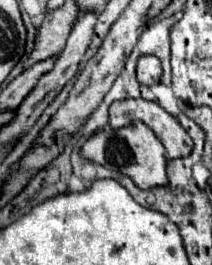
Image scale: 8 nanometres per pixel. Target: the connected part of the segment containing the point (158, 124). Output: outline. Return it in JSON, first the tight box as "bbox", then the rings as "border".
{"bbox":[109,99,193,159],"border":[[[125,99],[115,101],[109,109],[109,125],[111,129],[127,127],[135,121],[143,121],[157,139],[165,145],[167,159],[187,157],[193,149],[193,141],[187,131],[179,125],[179,121],[169,115],[161,105],[145,99]]]}

